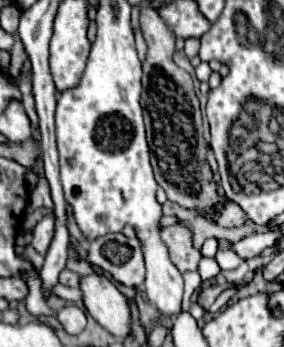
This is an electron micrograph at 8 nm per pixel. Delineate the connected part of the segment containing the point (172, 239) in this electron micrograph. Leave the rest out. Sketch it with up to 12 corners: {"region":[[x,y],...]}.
{"region":[[184,223],[160,231],[170,261],[180,271],[196,271],[202,259]]}

